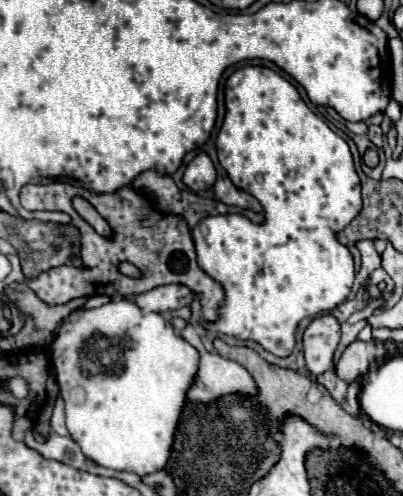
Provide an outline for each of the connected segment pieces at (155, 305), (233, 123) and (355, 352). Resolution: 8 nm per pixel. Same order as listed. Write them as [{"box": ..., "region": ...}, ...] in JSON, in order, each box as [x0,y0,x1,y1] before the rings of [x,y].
[{"box":[136,285,196,313],"region":[[[160,285],[148,293],[138,295],[136,303],[142,311],[168,313],[184,305],[190,305],[194,299],[196,293],[192,293],[192,289],[188,289],[186,285]]]},{"box":[192,67,362,357],"region":[[[242,67],[224,85],[226,115],[216,137],[218,159],[232,183],[260,201],[266,211],[264,223],[252,223],[244,215],[204,217],[192,229],[198,265],[226,291],[220,319],[206,323],[206,329],[238,339],[252,339],[266,351],[286,357],[294,349],[294,333],[304,317],[330,313],[346,301],[352,291],[356,269],[352,253],[336,237],[362,209],[362,186],[354,169],[348,143],[336,135],[302,101],[296,87],[268,67]]]},{"box":[336,341,368,383],"region":[[[354,341],[346,347],[340,361],[336,363],[336,373],[340,379],[352,383],[364,377],[368,371],[368,355],[366,355],[366,343]]]}]

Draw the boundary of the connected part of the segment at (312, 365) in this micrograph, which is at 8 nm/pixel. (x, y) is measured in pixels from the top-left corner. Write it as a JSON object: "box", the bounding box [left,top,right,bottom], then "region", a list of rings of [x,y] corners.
{"box":[302,315,340,375],"region":[[[332,315],[316,317],[302,335],[306,367],[312,375],[320,375],[334,365],[334,351],[340,341],[340,323]]]}

